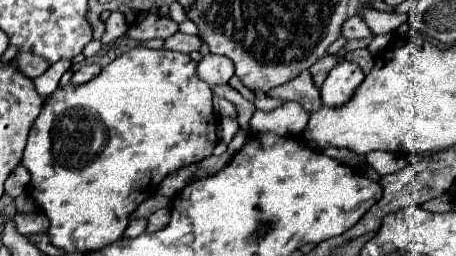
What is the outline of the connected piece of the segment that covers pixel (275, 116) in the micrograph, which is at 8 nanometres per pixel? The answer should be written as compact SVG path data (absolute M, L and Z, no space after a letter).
M287 101L273 111L255 111L249 127L255 131L271 131L277 135L297 135L305 129L309 121L309 113L295 101Z

